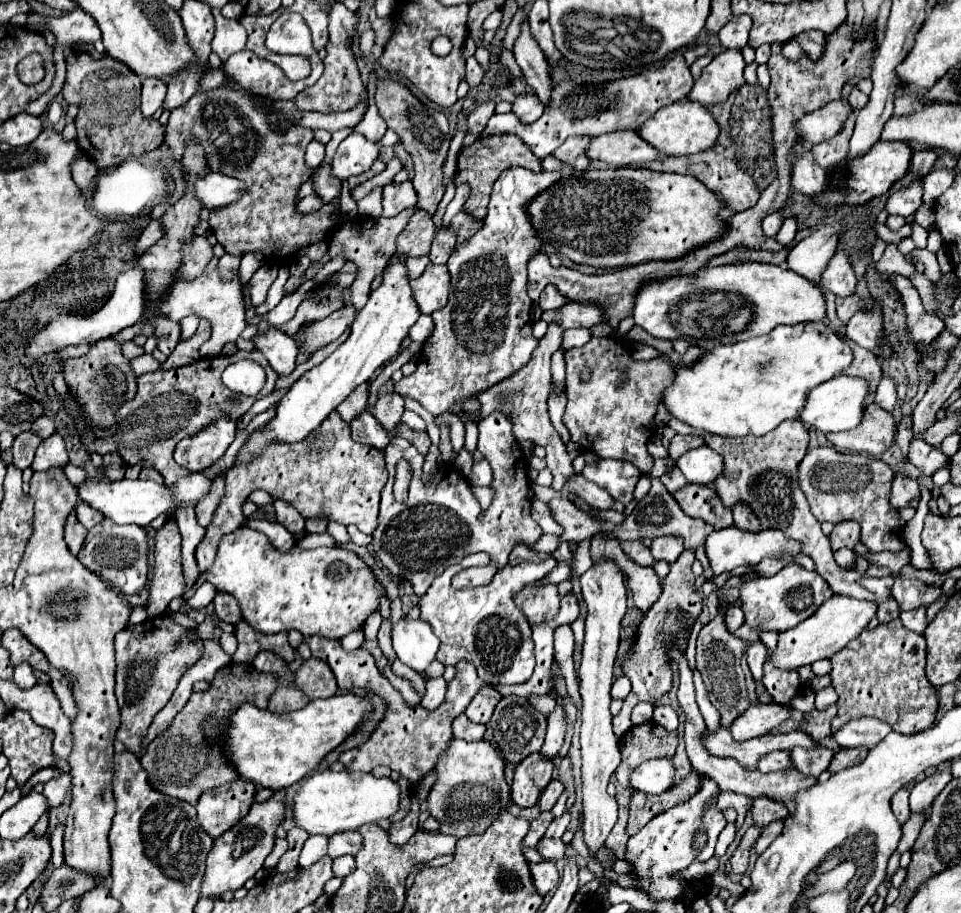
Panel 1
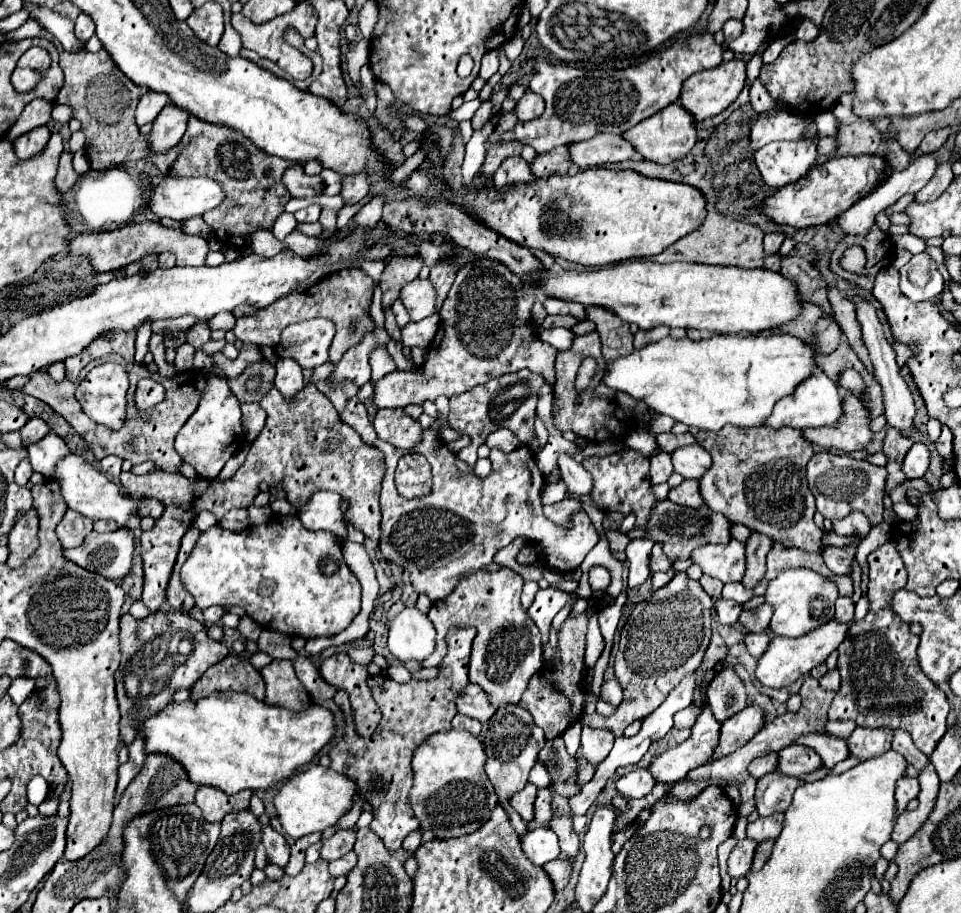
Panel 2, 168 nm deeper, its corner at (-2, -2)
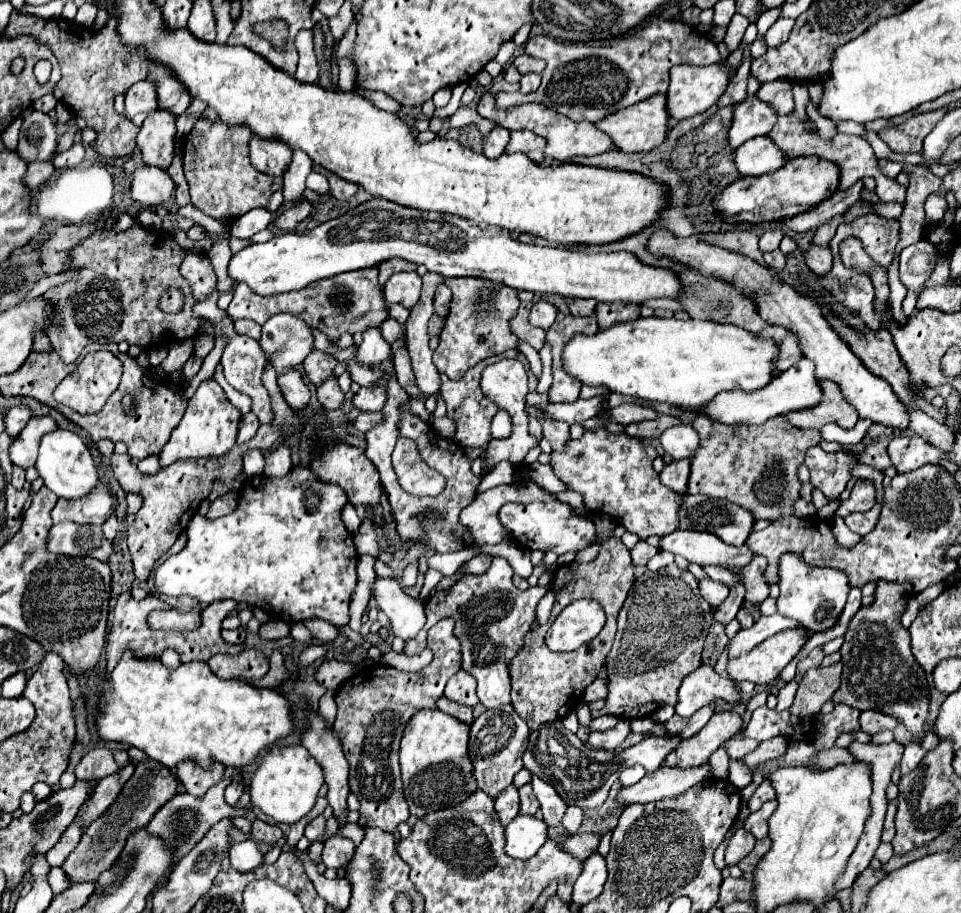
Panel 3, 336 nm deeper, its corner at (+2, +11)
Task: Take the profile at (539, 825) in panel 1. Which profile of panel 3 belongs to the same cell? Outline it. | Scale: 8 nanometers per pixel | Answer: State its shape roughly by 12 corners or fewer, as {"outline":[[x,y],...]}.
{"outline":[[618,720],[612,730],[592,732],[594,748],[614,750],[630,734],[630,720]]}

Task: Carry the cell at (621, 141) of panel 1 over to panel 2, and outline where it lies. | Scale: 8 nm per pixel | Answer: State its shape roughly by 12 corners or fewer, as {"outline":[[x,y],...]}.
{"outline":[[598,133],[570,143],[580,169],[636,159],[622,135]]}

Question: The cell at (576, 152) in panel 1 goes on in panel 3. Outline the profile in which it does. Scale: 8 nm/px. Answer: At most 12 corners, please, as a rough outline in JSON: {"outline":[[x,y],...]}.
{"outline":[[530,130],[510,132],[506,152],[522,152],[540,164],[544,160],[542,140]]}

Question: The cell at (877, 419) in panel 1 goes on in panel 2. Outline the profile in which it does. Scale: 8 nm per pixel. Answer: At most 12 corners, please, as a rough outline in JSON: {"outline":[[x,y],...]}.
{"outline":[[852,393],[832,427],[804,429],[810,443],[846,453],[866,449],[874,435],[870,411]]}

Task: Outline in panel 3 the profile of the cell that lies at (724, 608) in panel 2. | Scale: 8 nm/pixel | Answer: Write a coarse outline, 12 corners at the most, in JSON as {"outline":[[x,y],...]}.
{"outline":[[710,578],[698,580],[700,594],[716,608],[728,596],[728,586]]}

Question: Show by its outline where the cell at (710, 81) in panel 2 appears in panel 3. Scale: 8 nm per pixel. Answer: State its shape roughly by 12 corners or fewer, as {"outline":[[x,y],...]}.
{"outline":[[726,64],[674,66],[666,108],[680,122],[706,112],[726,90]]}

